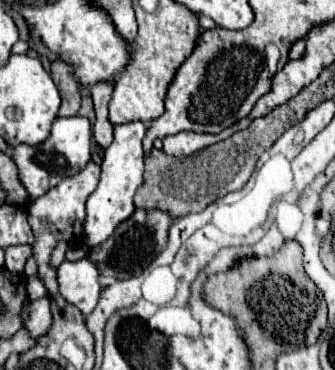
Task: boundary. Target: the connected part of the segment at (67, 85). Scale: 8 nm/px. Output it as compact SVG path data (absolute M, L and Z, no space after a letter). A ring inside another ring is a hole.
M62 59L52 63L52 79L60 91L62 103L60 103L60 111L58 117L72 117L78 113L80 109L80 91L78 91L78 83L74 77L74 69L72 65L64 63Z

